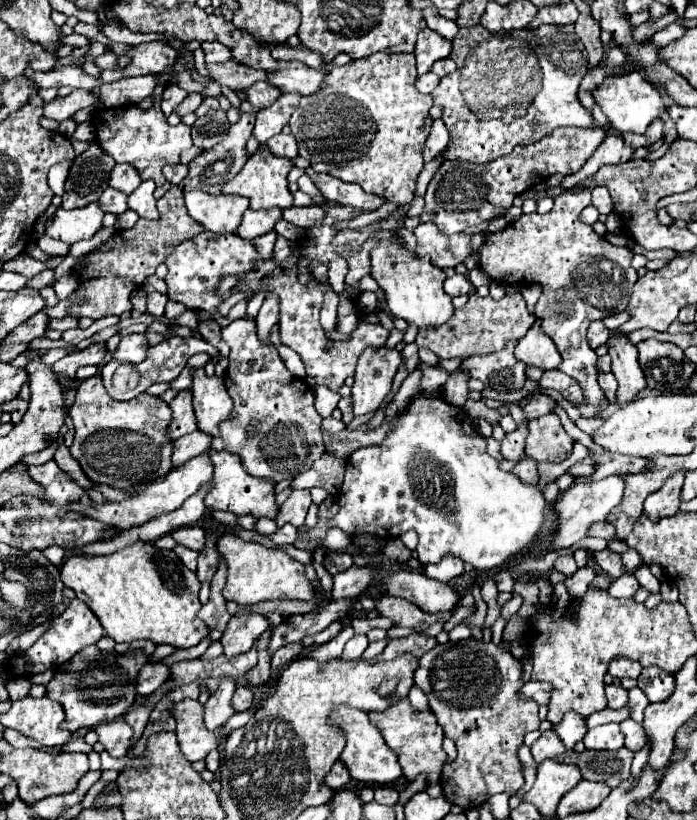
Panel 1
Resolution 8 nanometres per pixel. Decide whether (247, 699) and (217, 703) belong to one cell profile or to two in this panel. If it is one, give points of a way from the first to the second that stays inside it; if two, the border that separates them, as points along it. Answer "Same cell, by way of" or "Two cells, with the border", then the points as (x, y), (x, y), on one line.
Two cells, with the border (236, 712), (235, 708), (232, 706), (232, 698), (235, 689), (238, 687), (239, 682)

